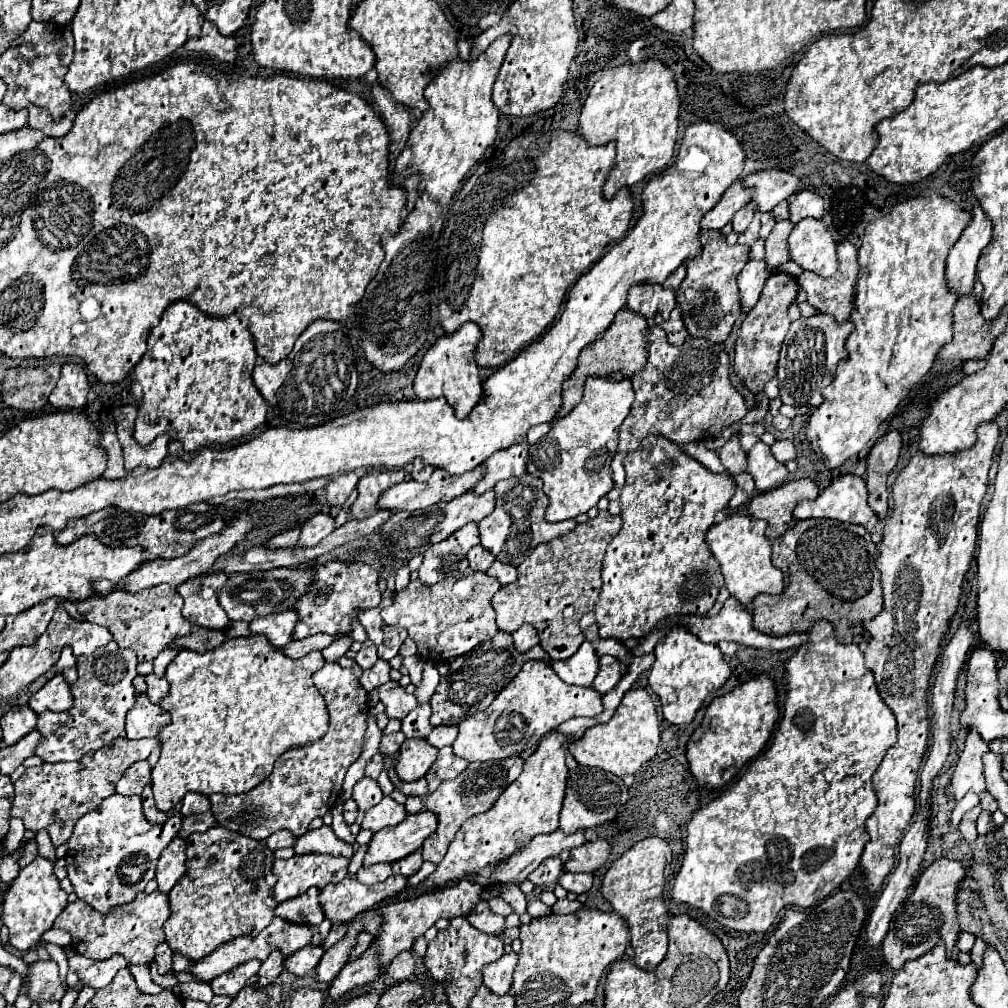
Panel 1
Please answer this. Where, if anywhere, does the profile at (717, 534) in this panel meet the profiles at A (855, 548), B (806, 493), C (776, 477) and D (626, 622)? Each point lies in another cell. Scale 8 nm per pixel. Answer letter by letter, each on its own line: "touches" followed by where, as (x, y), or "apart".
A: touches (780, 571)
B: touches (765, 527)
C: apart
D: touches (713, 555)

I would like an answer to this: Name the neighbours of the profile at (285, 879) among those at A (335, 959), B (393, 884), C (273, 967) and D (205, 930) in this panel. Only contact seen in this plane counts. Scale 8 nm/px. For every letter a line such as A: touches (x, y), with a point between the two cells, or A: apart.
A: apart
B: touches (336, 882)
C: apart
D: touches (275, 882)

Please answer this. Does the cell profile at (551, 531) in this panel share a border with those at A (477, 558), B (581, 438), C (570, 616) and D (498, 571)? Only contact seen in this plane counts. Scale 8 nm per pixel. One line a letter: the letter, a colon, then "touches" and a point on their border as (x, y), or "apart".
A: touches (488, 549)
B: touches (548, 499)
C: touches (543, 543)
D: touches (506, 563)

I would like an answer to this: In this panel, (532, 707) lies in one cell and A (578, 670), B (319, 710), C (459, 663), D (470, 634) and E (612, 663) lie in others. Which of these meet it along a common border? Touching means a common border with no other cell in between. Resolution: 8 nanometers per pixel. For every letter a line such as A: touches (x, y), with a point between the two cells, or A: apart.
A: touches (565, 681)
B: apart
C: touches (498, 692)
D: apart
E: touches (596, 690)

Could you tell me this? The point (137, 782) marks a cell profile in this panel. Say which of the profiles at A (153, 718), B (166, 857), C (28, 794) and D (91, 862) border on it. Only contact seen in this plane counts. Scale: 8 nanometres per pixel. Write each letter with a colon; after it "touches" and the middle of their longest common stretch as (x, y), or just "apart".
A: apart
B: apart
C: touches (124, 772)
D: touches (127, 795)

